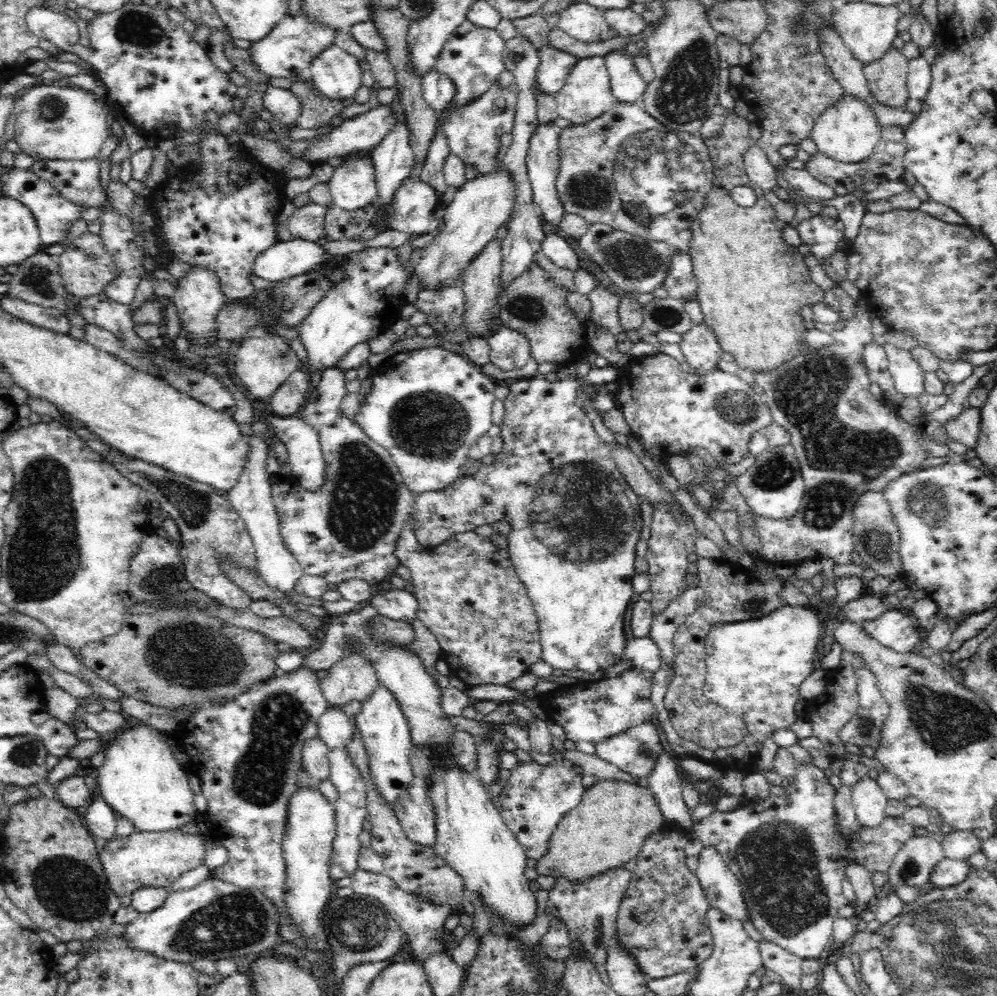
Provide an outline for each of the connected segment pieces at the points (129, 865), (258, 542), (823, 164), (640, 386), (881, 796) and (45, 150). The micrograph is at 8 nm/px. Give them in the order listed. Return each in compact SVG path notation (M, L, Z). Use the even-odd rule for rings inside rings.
M182 828L164 832L134 831L129 836L108 841L99 849L99 855L108 886L121 898L142 887L167 887L184 872L204 865L206 844L200 833L184 833Z
M251 434L248 439L250 454L244 472L240 474L238 482L227 491L227 497L234 510L244 519L247 531L251 536L255 555L257 556L257 571L268 585L288 594L295 588L296 581L303 575L300 563L296 557L286 549L280 538L280 517L272 502L275 487L268 482L266 472L267 438L263 434Z
M896 124L896 126L883 129L874 153L863 162L856 164L840 163L818 153L810 155L810 160L805 164L805 170L815 180L832 187L836 196L845 196L846 194L852 194L853 191L862 190L866 182L880 184L884 180L903 179L905 174L903 160L907 148L906 140L904 139L906 127L902 128Z
M659 352L632 357L617 370L615 407L624 413L632 435L642 444L646 454L658 460L660 480L657 481L672 495L683 486L670 471L670 456L686 456L694 448L706 448L721 464L736 464L748 454L752 433L763 431L773 422L769 407L753 393L752 387L722 369L705 375L690 374L684 372L682 363Z
M864 776L851 787L851 804L858 822L864 828L874 828L886 818L888 797L876 780Z
M34 84L18 98L14 110L17 114L13 140L34 161L96 159L109 136L104 104L90 91L76 86Z

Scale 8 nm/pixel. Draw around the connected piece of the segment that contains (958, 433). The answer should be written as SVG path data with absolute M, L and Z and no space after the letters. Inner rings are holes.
M964 409L956 417L948 420L945 427L950 440L961 442L969 449L977 445L977 440L981 430L981 409Z

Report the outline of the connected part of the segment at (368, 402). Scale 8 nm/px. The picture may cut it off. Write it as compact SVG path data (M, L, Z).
M438 346L428 348L413 349L394 354L383 361L373 373L372 385L366 392L366 398L360 402L358 412L353 416L356 426L360 427L370 440L377 442L382 448L385 448L397 464L406 486L413 493L436 492L443 488L448 488L457 478L461 477L461 469L468 459L468 450L472 444L488 433L492 423L492 402L494 402L495 380L483 373L480 366L475 365L466 356L451 352L450 350Z

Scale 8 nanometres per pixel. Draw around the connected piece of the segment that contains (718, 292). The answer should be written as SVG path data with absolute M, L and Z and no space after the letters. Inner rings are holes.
M730 112L720 132L704 139L715 178L713 188L705 197L704 207L689 228L692 238L687 247L697 281L695 299L703 310L703 322L714 331L721 350L732 354L738 366L752 373L770 372L798 354L813 352L812 349L804 349L803 352L796 349L796 342L800 342L807 332L805 319L798 312L803 306L822 301L826 292L811 280L798 248L784 241L782 231L787 224L776 216L776 210L765 198L766 192L757 189L747 176L744 154L757 144L750 136L750 124L751 117L744 118ZM736 186L750 187L755 191L757 202L752 208L742 208L732 200L730 193Z

